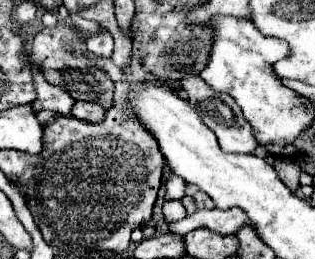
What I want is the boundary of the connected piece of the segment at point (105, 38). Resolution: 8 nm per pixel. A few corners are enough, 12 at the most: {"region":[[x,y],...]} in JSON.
{"region":[[95,33],[87,39],[87,49],[101,57],[111,57],[111,33]]}

